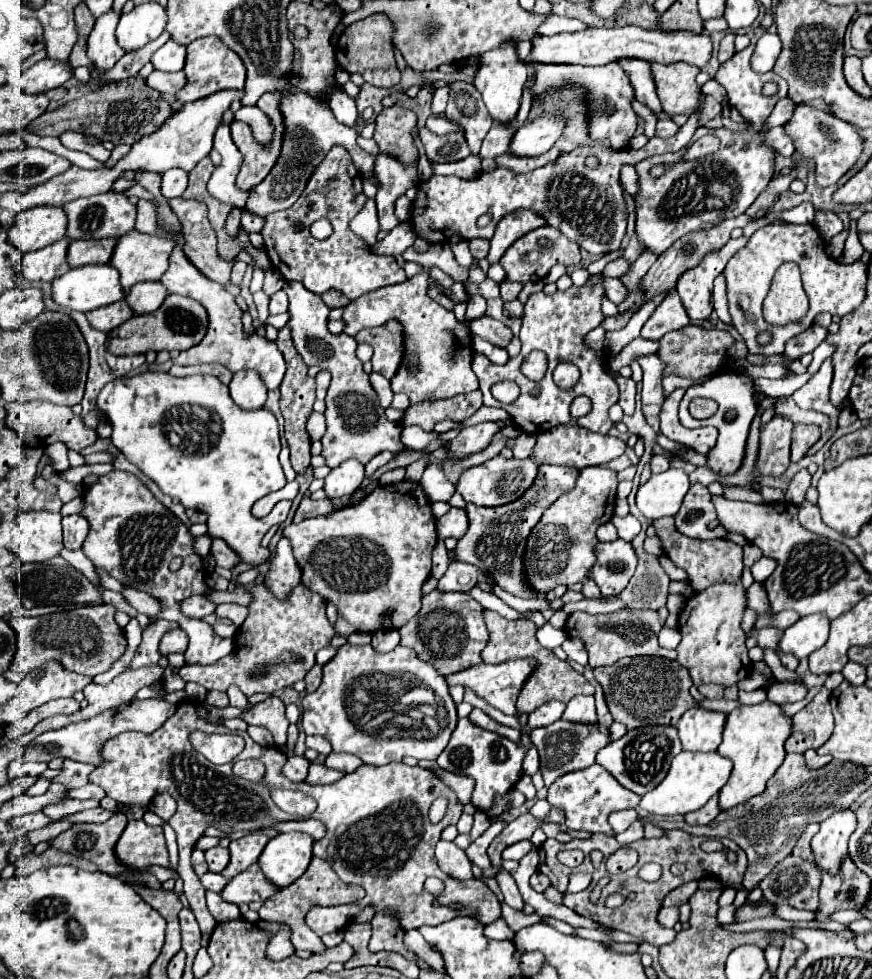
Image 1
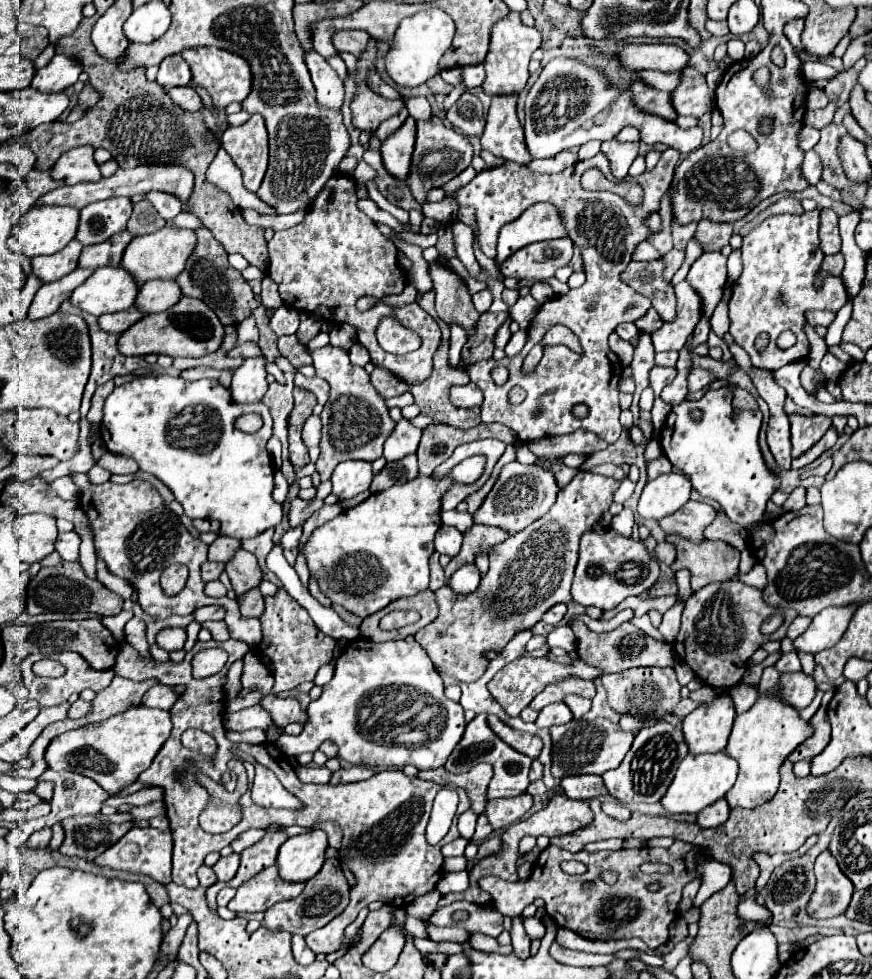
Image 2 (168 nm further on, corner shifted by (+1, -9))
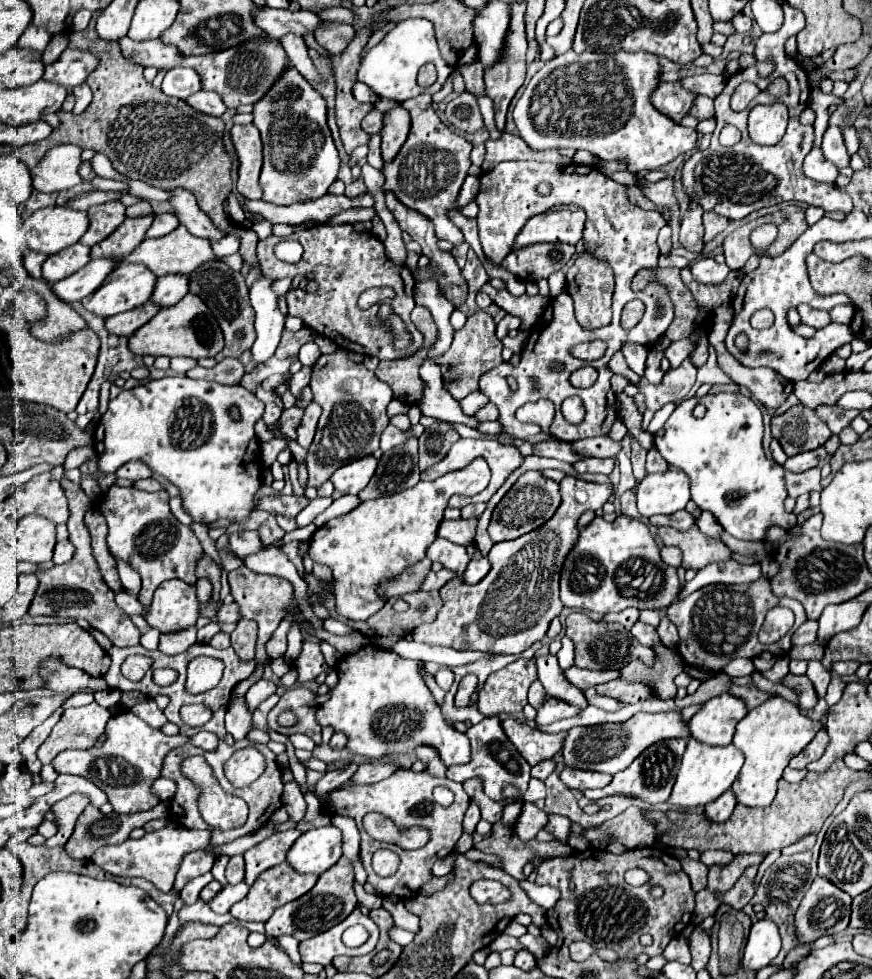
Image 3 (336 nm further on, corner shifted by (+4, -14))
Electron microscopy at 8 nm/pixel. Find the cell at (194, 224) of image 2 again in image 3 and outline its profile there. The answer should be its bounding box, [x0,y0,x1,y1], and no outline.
[212,235,240,257]

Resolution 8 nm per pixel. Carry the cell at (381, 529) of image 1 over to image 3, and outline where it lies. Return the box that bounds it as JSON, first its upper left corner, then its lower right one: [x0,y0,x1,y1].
[310,458,490,620]

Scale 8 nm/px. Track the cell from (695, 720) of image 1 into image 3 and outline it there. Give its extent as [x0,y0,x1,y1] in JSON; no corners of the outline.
[688,694,748,746]

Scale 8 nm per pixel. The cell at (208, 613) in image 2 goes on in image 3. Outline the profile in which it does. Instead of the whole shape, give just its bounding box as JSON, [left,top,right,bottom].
[216,604,240,624]

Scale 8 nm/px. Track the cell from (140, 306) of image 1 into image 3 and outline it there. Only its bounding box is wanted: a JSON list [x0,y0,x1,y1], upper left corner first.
[150,276,188,308]

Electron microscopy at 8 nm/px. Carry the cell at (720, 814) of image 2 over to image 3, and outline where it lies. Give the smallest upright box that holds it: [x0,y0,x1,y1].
[704,790,736,824]

